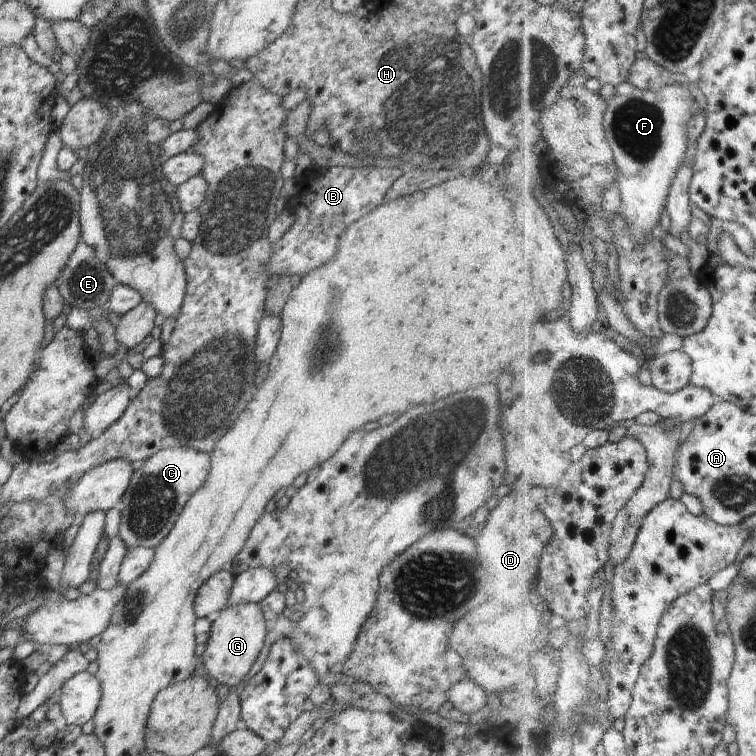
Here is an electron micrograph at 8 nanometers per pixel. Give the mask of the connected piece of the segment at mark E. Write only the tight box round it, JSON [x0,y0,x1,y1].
[56,242,117,311]

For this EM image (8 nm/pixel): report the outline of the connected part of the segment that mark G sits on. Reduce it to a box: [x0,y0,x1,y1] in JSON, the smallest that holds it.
[201,603,268,688]

